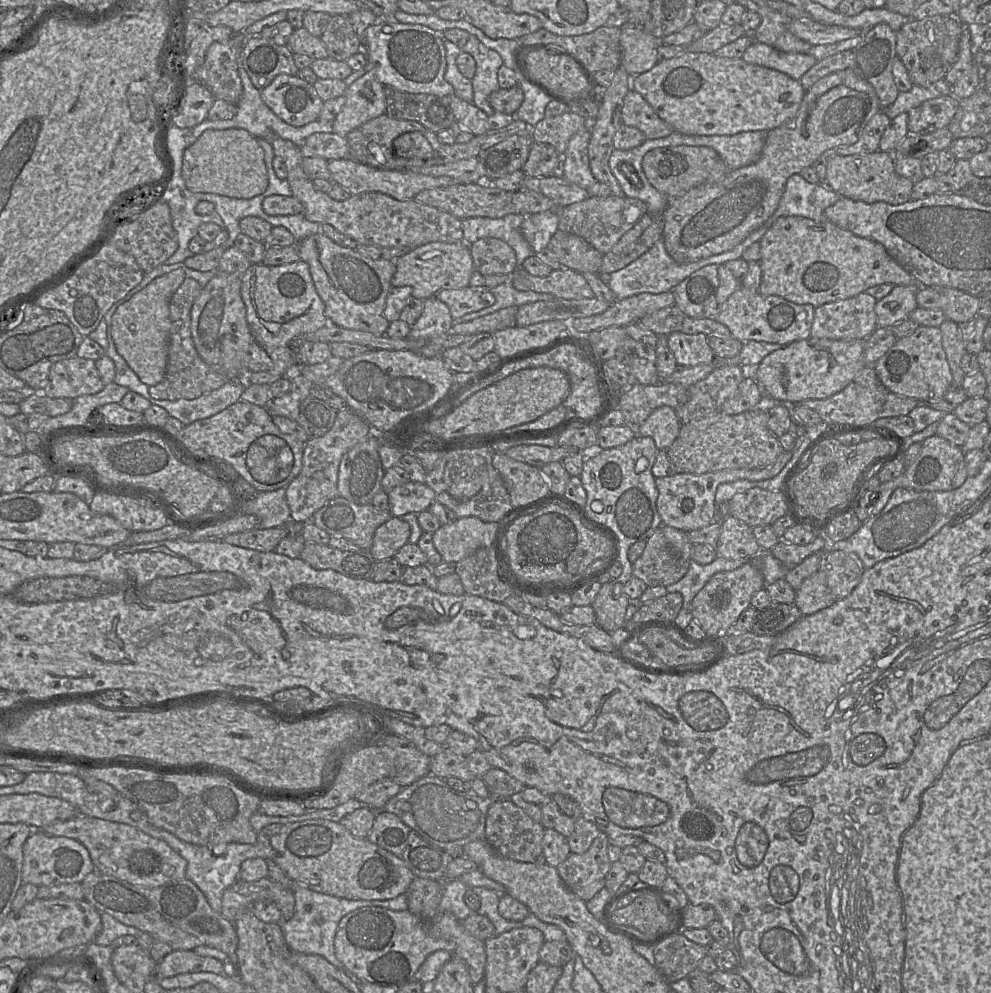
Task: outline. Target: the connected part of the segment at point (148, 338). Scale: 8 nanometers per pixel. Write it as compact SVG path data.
M182 269L155 278L120 305L111 319L111 335L117 352L141 382L149 387L157 385L165 377L171 334L170 300L185 278Z

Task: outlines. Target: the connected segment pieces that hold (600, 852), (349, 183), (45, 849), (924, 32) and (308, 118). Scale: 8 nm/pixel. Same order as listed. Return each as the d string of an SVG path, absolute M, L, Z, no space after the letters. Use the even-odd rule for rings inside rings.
M601 832L586 852L570 853L567 859L557 866L558 874L566 887L585 902L605 886L611 866L608 845L609 836Z
M349 158L328 161L328 169L331 174L331 181L348 189L351 195L367 192L379 192L399 201L414 199L415 196L423 190L448 187L462 183L447 176L434 177L415 173L410 170L387 170L374 168Z
M35 830L23 844L22 883L49 886L63 883L81 883L94 865L87 848L79 841L51 836L43 830Z
M934 15L921 20L910 19L896 33L897 57L907 69L913 85L934 87L934 84L944 79L946 73L955 62L963 24L956 16Z
M287 74L277 75L260 94L275 115L296 127L318 119L324 103L313 85Z

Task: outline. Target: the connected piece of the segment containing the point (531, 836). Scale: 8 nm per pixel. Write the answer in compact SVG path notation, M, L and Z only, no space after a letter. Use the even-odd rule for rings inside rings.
M502 799L494 802L488 808L485 821L485 840L497 854L504 858L544 864L546 863L542 849L544 829L541 823L535 822L510 799Z

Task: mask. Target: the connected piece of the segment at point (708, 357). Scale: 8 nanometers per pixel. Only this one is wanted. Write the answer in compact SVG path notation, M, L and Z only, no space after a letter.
M672 332L667 335L667 343L679 366L708 364L716 358L703 333Z

